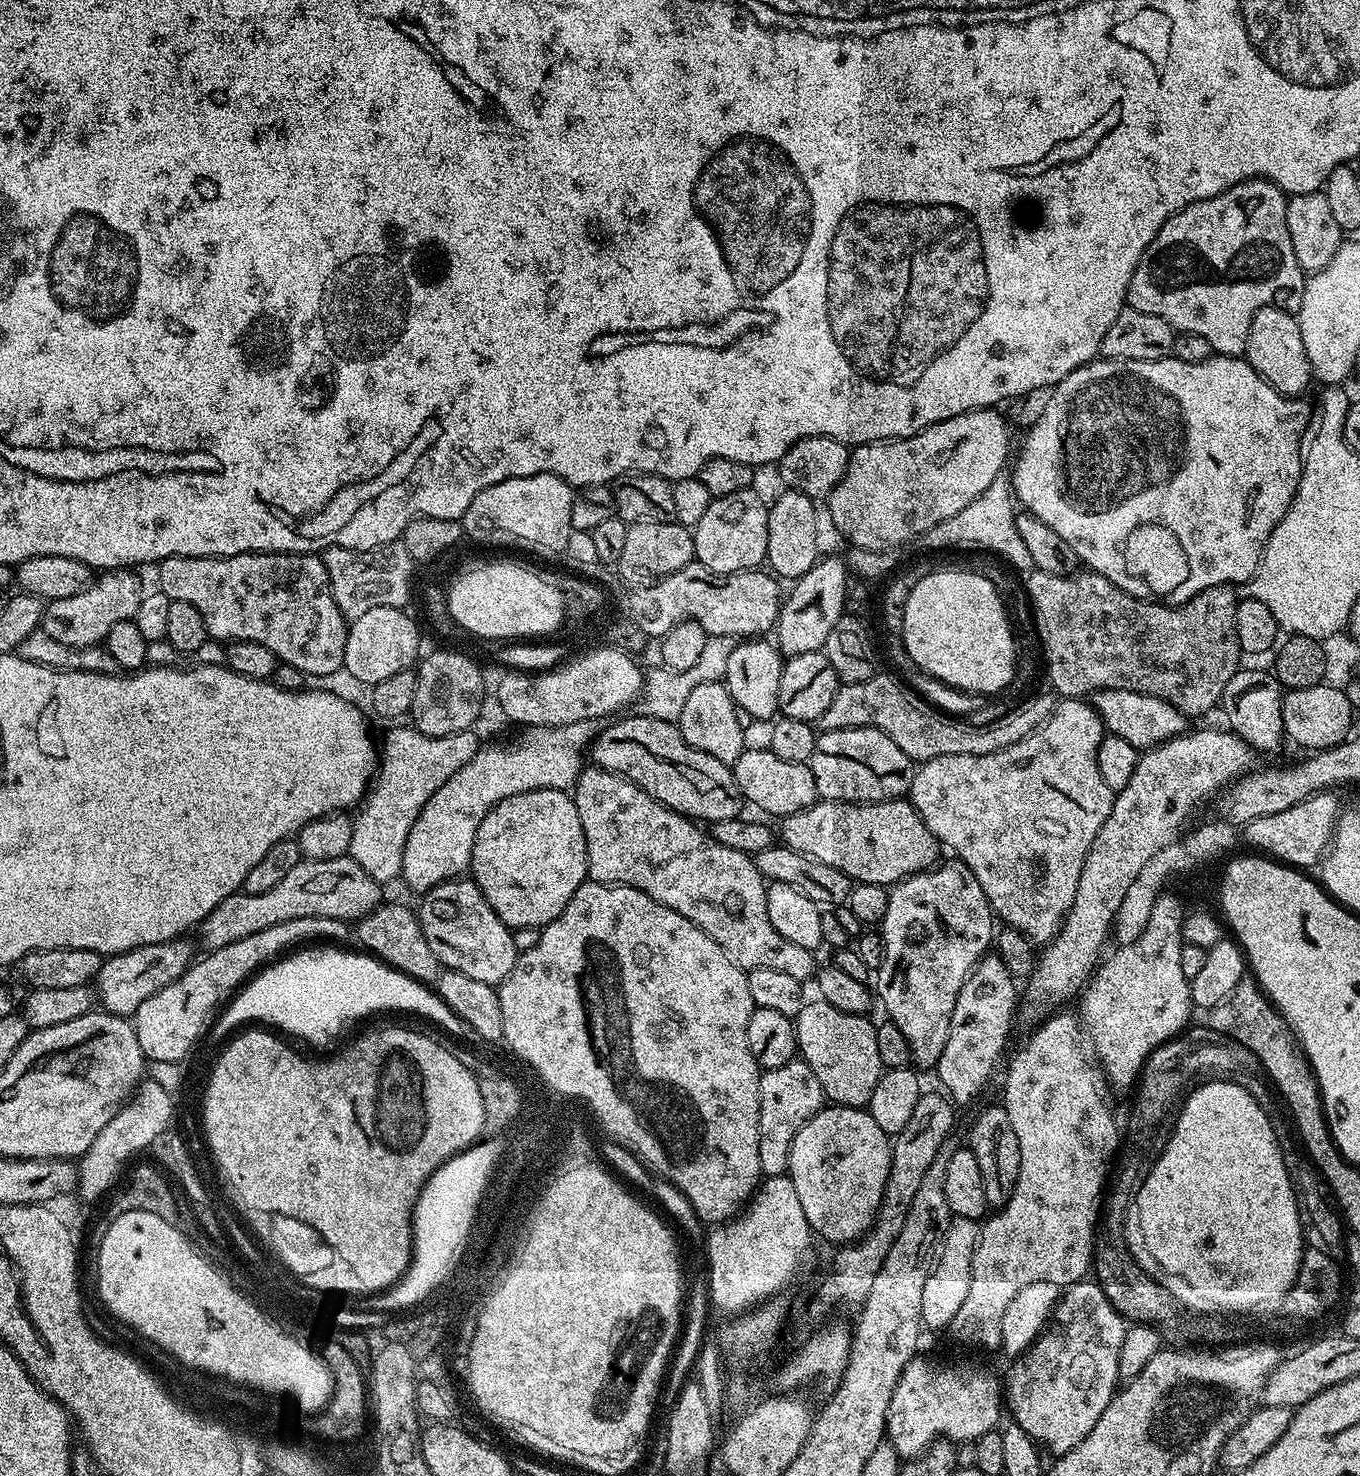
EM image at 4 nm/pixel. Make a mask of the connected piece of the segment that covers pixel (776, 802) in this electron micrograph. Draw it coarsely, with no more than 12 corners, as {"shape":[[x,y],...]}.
{"shape":[[767,747],[730,767],[741,797],[765,817],[817,803],[811,767]]}

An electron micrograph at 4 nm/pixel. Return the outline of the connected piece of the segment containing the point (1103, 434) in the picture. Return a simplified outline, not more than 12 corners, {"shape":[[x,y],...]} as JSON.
{"shape":[[1238,356],[1097,358],[1015,499],[1139,600],[1244,586],[1310,428]]}

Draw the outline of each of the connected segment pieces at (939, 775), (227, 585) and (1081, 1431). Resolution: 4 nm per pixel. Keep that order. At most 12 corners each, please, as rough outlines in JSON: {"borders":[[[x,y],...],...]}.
{"borders":[[[1064,698],[994,754],[923,761],[910,799],[1036,946],[1114,793]],[[310,552],[171,556],[156,580],[217,642],[305,677],[343,669],[349,621]],[[1069,1284],[1002,1380],[1011,1419],[1066,1455],[1118,1391],[1126,1321]]]}

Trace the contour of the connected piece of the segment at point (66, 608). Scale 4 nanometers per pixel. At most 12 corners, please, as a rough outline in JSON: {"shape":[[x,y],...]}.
{"shape":[[104,570],[44,604],[40,628],[71,648],[103,645],[135,620],[145,589],[132,570]]}

